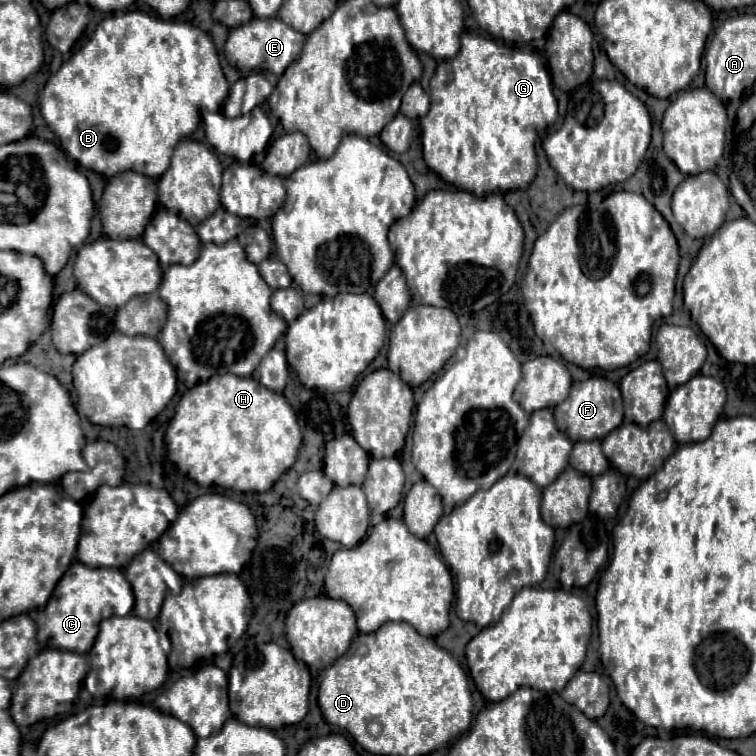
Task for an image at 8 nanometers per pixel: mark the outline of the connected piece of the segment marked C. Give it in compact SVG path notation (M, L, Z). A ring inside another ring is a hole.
M72 562L56 584L46 608L33 610L29 615L36 622L37 640L41 646L86 654L94 644L94 636L98 636L98 624L106 616L130 614L132 606L132 588L120 570L90 568L82 562Z

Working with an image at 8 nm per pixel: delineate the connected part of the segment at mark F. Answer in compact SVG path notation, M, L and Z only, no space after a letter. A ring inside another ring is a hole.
M588 378L584 382L574 382L570 396L554 408L556 426L572 442L580 440L602 440L608 432L622 424L622 396L620 388L608 378Z

